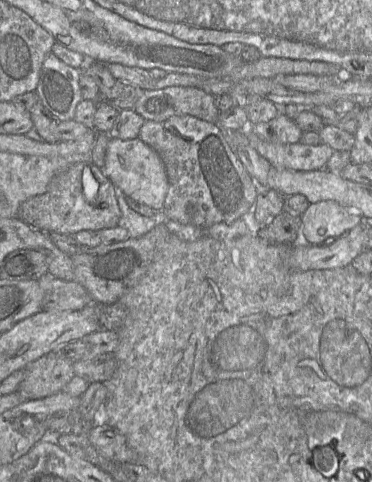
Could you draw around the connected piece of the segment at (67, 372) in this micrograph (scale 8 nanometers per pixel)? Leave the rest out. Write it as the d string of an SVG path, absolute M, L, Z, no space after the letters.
M50 352L25 368L17 392L26 400L37 400L61 391L75 376L73 361L57 352Z

